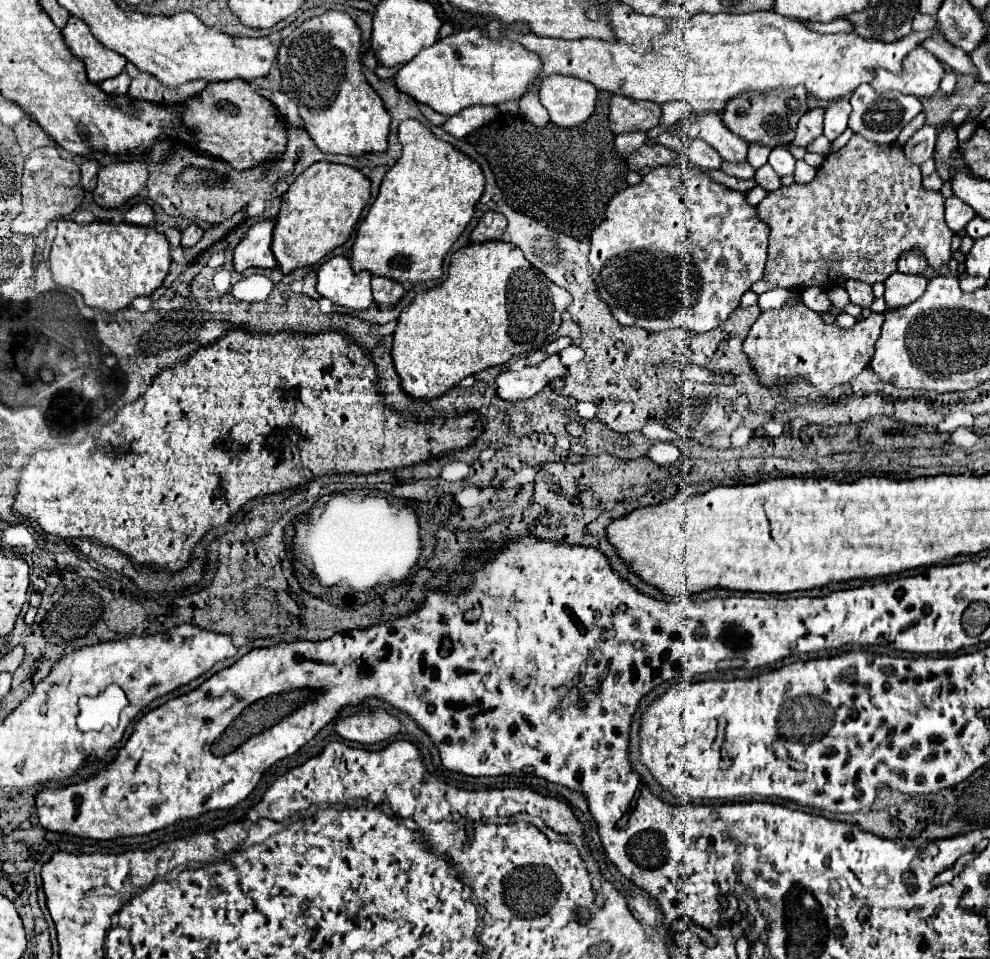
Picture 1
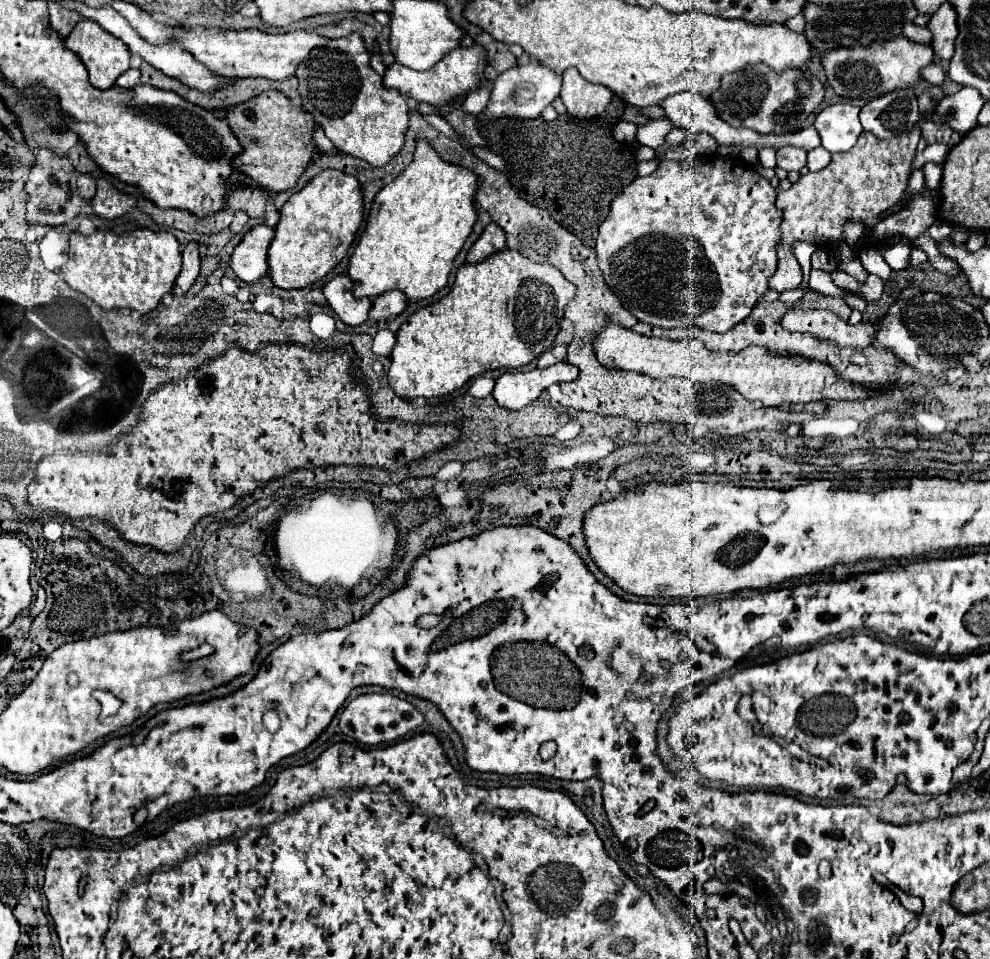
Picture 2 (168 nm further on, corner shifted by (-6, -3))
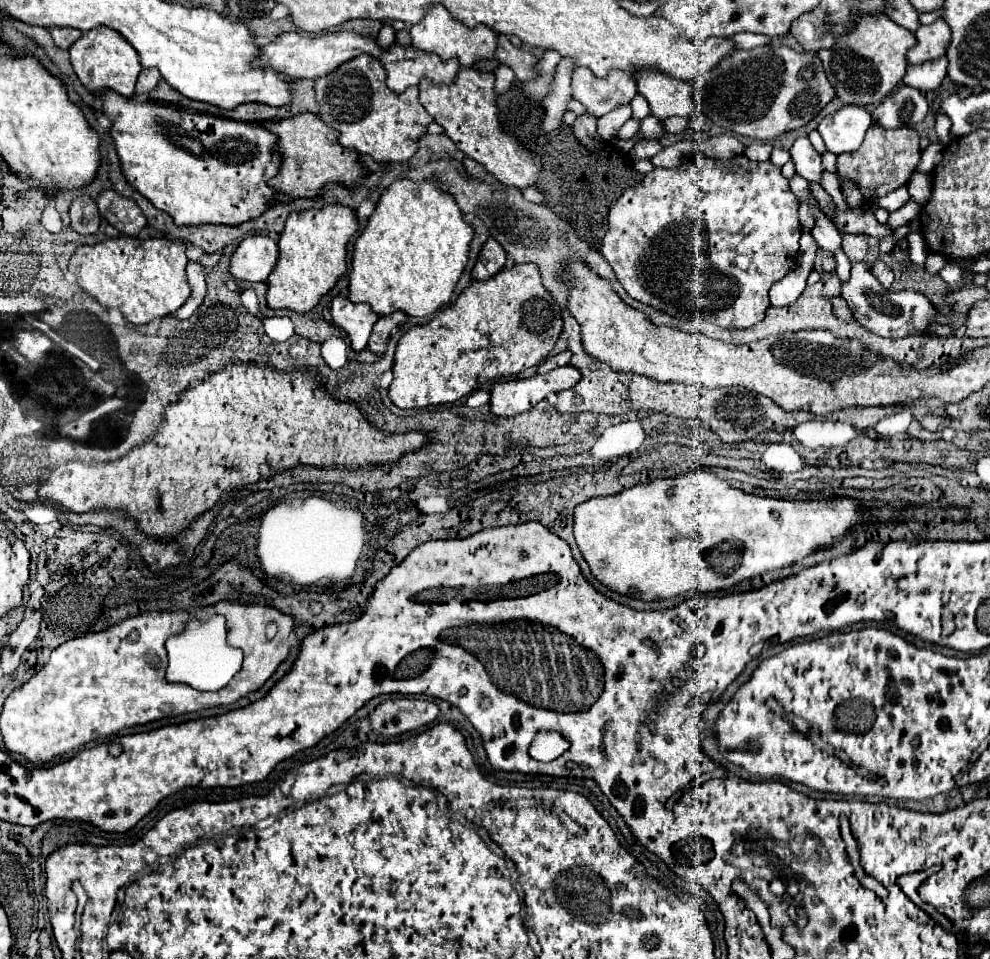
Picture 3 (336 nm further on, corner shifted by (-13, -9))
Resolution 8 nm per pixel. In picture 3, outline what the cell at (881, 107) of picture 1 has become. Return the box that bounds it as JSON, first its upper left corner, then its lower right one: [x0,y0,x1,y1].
[873,87,927,129]

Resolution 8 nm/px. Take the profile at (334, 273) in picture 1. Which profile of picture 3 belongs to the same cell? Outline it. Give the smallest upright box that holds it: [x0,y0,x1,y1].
[331,297,379,351]

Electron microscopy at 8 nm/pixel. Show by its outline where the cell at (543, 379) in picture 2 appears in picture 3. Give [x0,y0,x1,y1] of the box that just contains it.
[489,365,579,417]

